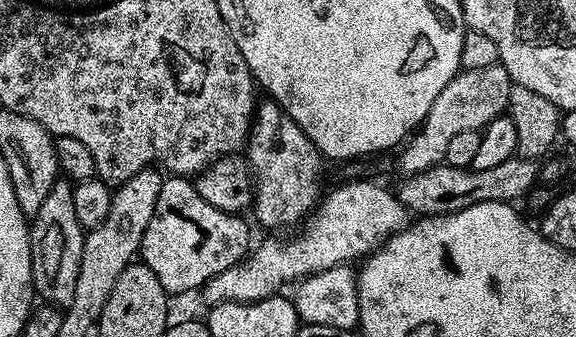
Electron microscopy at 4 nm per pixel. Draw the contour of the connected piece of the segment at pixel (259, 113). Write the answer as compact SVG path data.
M266 99L263 102L254 110L254 124L250 127L250 140L244 146L244 156L254 174L253 220L264 230L271 231L297 226L318 208L324 196L324 158L289 113L275 101Z

